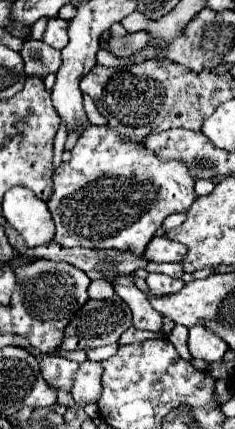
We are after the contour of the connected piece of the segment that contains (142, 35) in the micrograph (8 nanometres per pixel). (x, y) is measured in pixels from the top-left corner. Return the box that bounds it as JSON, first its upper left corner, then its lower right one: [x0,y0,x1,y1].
[109,31,153,57]

